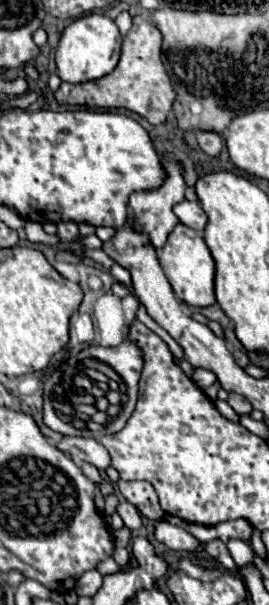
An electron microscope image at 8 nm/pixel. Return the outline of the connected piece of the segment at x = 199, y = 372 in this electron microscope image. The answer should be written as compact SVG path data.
M196 368L192 380L194 380L200 388L208 388L208 386L216 380L216 376L214 376L214 372L210 372L210 370L206 370L206 368Z

